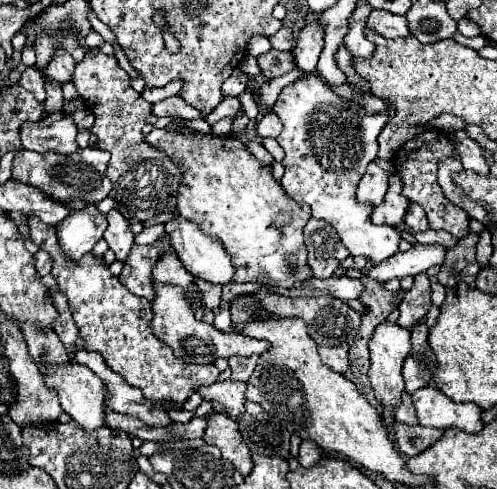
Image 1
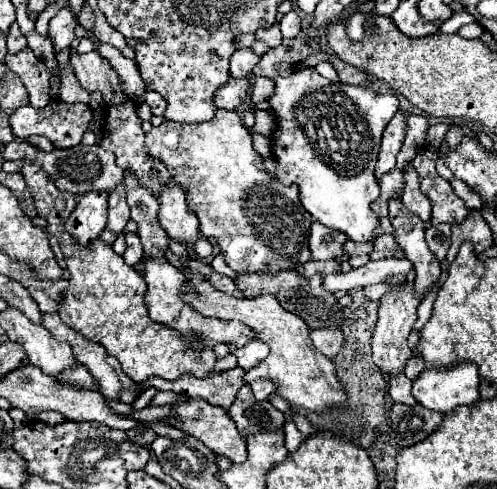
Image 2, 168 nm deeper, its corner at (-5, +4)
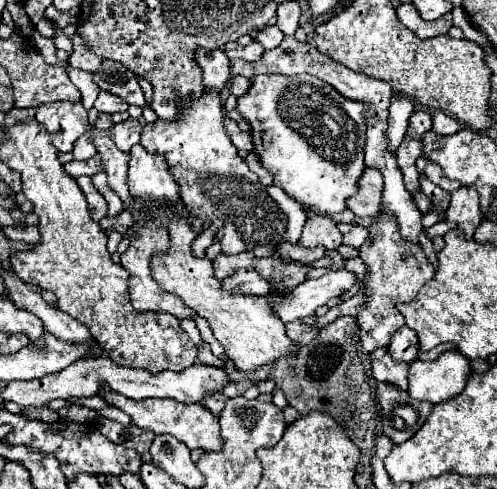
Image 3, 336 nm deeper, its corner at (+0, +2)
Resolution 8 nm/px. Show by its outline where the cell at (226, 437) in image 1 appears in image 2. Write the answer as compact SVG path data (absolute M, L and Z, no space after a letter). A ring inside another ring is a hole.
M190 399L188 403L176 403L176 405L172 405L170 423L174 423L182 431L194 435L196 439L200 439L214 453L226 455L232 463L246 461L246 441L240 437L240 433L238 433L234 421L230 419L230 415L224 409L220 409L218 405L210 405L208 401L200 401L200 399ZM174 417L178 421L174 421Z

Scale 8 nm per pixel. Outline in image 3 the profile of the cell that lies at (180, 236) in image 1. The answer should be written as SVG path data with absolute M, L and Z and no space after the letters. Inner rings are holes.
M143 145L131 149L131 161L127 171L129 193L143 201L179 201L179 185L171 179L167 163L161 155L145 151Z

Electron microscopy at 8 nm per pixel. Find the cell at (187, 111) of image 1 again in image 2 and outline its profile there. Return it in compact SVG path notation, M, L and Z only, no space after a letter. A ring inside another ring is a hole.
M148 91L146 103L150 105L150 109L152 109L154 115L164 115L164 111L166 111L166 107L168 107L168 101L166 101L160 93L154 93L154 91Z

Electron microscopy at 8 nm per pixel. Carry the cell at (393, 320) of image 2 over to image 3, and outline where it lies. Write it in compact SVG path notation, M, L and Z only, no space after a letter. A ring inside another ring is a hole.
M381 209L377 221L369 227L367 241L359 247L359 257L367 265L369 275L361 281L361 289L365 291L365 305L357 313L359 339L365 353L371 353L375 347L387 347L391 341L391 333L403 327L403 315L397 311L397 301L411 301L417 291L433 279L435 267L429 263L419 243L409 243L399 235L397 219L391 211Z

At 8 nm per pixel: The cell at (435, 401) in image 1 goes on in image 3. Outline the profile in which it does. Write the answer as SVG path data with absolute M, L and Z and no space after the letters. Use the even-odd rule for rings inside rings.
M445 351L433 361L415 359L407 373L409 395L431 403L447 401L463 391L469 373L469 359L459 351Z

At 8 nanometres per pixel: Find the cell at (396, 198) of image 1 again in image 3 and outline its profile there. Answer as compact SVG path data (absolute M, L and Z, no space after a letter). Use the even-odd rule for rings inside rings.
M365 167L357 183L359 183L359 189L351 199L347 199L347 207L357 217L375 217L379 213L381 191L383 191L381 173L373 167Z

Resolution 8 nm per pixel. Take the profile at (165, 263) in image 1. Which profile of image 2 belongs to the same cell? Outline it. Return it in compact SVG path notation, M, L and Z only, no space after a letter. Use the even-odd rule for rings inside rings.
M124 175L124 185L128 193L126 199L132 209L132 219L138 223L138 235L142 239L146 257L166 257L170 249L170 237L158 221L158 201L132 175Z

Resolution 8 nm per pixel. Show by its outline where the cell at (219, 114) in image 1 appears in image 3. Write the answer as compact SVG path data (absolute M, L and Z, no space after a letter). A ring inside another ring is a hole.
M199 49L195 51L195 61L203 71L203 85L221 91L231 79L229 59L221 49Z

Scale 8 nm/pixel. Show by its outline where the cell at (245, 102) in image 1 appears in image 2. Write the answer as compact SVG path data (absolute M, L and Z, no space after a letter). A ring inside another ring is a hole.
M255 110L256 117L256 125L254 125L254 131L256 133L260 133L260 135L264 135L264 137L268 137L268 139L272 139L272 131L274 131L274 119L272 119L272 115L265 110Z

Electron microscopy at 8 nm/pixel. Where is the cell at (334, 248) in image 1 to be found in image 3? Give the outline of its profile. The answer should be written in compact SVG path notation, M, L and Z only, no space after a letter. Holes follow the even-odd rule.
M309 215L303 225L301 243L307 247L325 245L327 249L335 249L337 245L341 245L341 233L337 229L337 223L331 217Z

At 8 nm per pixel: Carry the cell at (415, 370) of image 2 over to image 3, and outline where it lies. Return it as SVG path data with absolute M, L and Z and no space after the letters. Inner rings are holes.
M401 327L393 333L391 337L391 345L389 345L389 351L395 359L403 361L403 363L411 363L417 359L417 335L409 329L409 327Z

